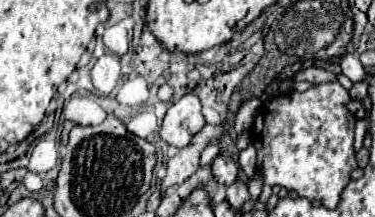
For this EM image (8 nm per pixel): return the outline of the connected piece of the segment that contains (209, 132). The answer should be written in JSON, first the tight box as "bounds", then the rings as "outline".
{"bounds":[160,125,226,195],"outline":[[[206,125],[186,147],[182,147],[172,159],[168,159],[166,163],[166,177],[162,179],[162,187],[160,187],[160,193],[164,195],[170,187],[174,185],[180,185],[182,181],[186,181],[200,165],[200,151],[212,141],[212,139],[218,139],[226,133],[226,127],[212,127],[212,125]]]}

